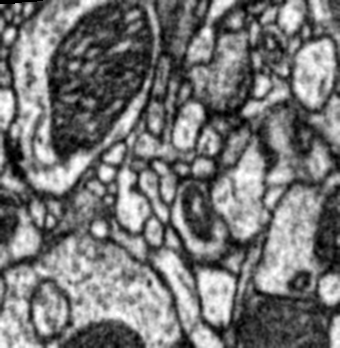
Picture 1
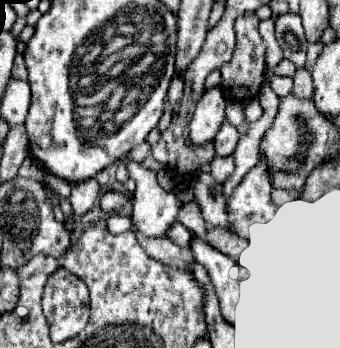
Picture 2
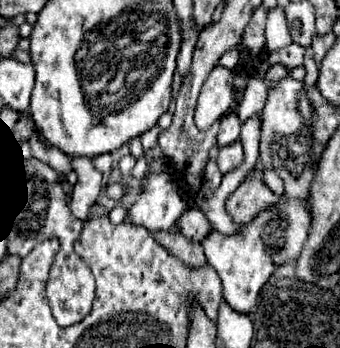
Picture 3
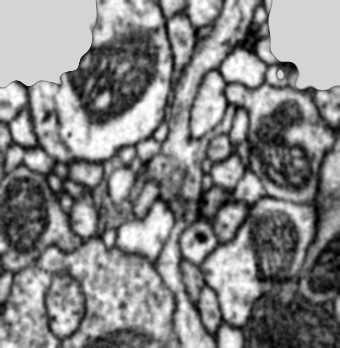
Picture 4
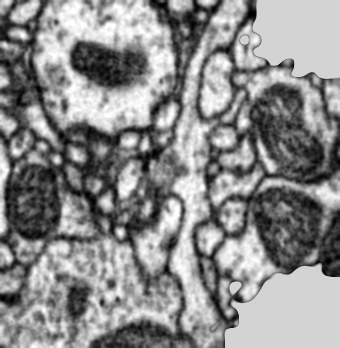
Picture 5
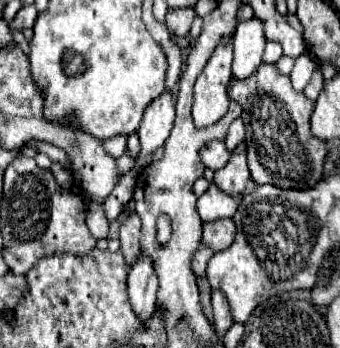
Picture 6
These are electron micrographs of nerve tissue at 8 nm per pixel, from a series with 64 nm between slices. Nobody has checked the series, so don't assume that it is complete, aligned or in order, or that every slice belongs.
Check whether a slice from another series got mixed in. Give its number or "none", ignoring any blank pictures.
none

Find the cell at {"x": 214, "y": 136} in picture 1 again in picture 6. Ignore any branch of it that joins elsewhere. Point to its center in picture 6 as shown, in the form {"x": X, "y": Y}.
{"x": 214, "y": 155}

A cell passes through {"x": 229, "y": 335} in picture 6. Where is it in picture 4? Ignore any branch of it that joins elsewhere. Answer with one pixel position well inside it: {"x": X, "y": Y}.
{"x": 231, "y": 343}

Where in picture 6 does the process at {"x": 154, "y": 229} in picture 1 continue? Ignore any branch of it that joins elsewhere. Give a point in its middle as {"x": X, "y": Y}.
{"x": 199, "y": 262}

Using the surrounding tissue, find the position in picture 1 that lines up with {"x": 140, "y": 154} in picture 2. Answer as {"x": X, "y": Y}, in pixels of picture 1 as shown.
{"x": 121, "y": 158}

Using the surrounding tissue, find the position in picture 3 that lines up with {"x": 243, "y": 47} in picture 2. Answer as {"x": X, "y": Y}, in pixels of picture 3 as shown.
{"x": 249, "y": 33}

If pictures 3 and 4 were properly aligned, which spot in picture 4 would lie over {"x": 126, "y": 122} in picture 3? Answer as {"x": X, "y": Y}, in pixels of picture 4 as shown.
{"x": 120, "y": 136}

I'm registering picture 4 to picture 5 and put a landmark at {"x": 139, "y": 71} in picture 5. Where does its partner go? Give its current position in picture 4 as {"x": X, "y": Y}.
{"x": 133, "y": 83}

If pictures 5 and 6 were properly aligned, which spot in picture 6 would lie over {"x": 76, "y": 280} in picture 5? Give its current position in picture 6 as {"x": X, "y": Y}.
{"x": 65, "y": 290}

